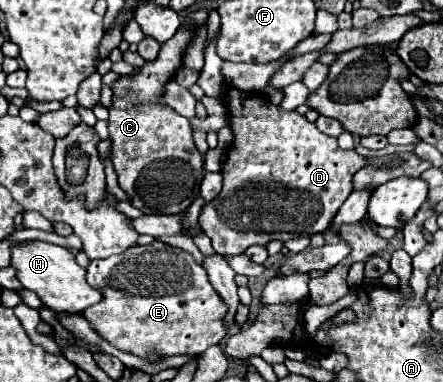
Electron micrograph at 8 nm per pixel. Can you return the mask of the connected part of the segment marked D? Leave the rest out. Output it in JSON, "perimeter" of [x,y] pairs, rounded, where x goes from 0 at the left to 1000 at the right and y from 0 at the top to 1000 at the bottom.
{"perimeter":[[[517,230],[508,267],[530,361],[499,445],[503,497],[485,524],[463,529],[449,560],[449,592],[476,623],[481,654],[535,670],[562,644],[630,628],[630,597],[639,634],[734,607],[797,497],[797,455],[828,419],[801,393],[765,387],[761,361],[720,346],[688,304],[612,277],[589,246]]]}

